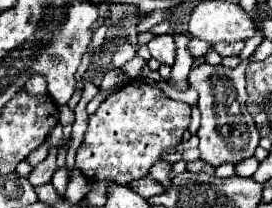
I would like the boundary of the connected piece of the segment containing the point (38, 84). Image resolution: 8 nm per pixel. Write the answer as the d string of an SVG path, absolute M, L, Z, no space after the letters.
M33 74L33 78L29 78L29 82L25 84L25 90L33 96L41 96L47 92L47 82L45 82L45 76L41 74Z

